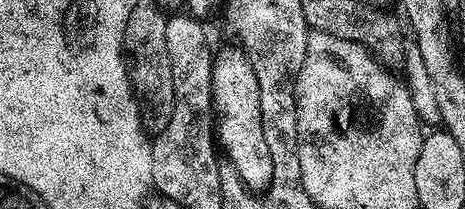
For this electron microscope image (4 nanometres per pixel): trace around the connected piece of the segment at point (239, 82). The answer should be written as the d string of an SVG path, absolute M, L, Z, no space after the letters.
M243 49L224 50L215 55L212 64L212 108L214 111L214 134L218 139L219 149L226 157L227 165L236 169L236 175L244 182L245 187L253 192L268 189L274 176L274 164L270 160L270 148L266 144L266 136L262 136L262 104L258 76L254 72L252 62Z

